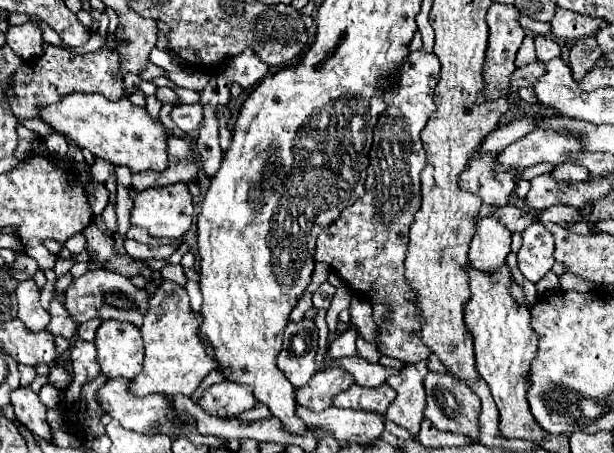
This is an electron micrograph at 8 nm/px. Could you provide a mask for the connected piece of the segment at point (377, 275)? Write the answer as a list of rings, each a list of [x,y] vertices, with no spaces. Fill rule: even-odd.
[[[411,52],[401,74],[385,92],[387,110],[373,130],[365,196],[345,208],[341,216],[321,232],[315,246],[315,260],[325,262],[345,284],[363,294],[373,306],[373,320],[379,326],[379,352],[403,362],[421,362],[429,358],[429,348],[421,342],[421,312],[415,306],[415,290],[405,278],[405,256],[409,244],[409,226],[421,206],[419,174],[425,168],[425,152],[419,140],[429,116],[433,114],[433,90],[439,80],[439,60],[435,54]],[[391,310],[389,318],[385,312]]]

